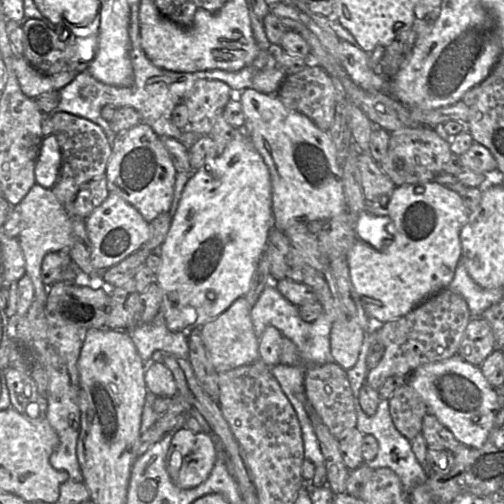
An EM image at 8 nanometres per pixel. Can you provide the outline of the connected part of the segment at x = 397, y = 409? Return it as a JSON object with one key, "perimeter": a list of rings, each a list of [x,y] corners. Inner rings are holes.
{"perimeter":[[[405,381],[388,398],[389,413],[397,430],[409,441],[422,431],[423,417],[428,408],[420,395]]]}

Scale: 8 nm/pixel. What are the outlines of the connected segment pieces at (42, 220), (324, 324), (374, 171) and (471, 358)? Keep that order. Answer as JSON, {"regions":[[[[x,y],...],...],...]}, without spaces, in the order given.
{"regions":[[[[35,183],[18,204],[21,213],[21,230],[17,236],[25,259],[25,271],[34,287],[34,300],[46,304],[48,287],[42,281],[41,263],[49,252],[69,249],[72,225],[70,218],[51,189]]],[[[276,279],[265,286],[256,303],[251,307],[250,315],[257,338],[268,325],[276,327],[283,336],[293,341],[299,351],[301,366],[320,365],[335,362],[330,350],[330,331],[332,324],[323,312],[312,322],[304,321],[299,314],[298,306],[287,300],[276,288]]],[[[360,152],[357,163],[365,200],[377,200],[382,205],[385,205],[396,188],[395,184],[384,173],[381,165],[372,159],[369,152]]],[[[482,317],[469,321],[458,354],[468,363],[480,367],[495,350],[495,339],[490,324]]]]}

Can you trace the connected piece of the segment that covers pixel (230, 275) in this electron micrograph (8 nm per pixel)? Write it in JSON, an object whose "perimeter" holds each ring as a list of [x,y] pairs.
{"perimeter":[[[244,134],[244,137],[236,138],[229,142],[222,154],[217,155],[206,165],[197,169],[192,177],[186,182],[177,210],[172,217],[169,231],[165,240],[158,248],[161,256],[161,264],[155,273],[155,280],[162,290],[160,312],[164,315],[167,328],[170,331],[186,331],[188,333],[189,330],[200,328],[206,322],[217,317],[239,297],[245,296],[250,288],[250,283],[259,263],[261,254],[266,247],[267,237],[271,227],[273,227],[273,214],[270,173],[252,140],[247,134]]]}

